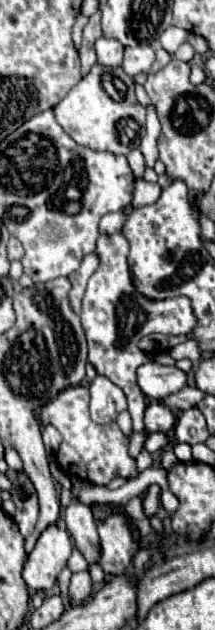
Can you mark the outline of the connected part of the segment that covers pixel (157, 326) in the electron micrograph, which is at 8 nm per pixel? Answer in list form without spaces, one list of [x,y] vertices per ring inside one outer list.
[[[121,233],[101,235],[97,239],[99,267],[91,275],[87,283],[87,291],[81,305],[81,325],[89,343],[89,363],[95,367],[99,375],[105,375],[113,383],[117,383],[129,399],[129,415],[133,419],[133,431],[143,431],[143,413],[145,413],[145,393],[137,385],[137,367],[153,358],[141,350],[137,343],[149,333],[175,333],[189,335],[193,331],[193,311],[189,307],[189,299],[173,297],[163,301],[153,301],[141,295],[131,279],[131,271],[127,265],[129,243]]]

